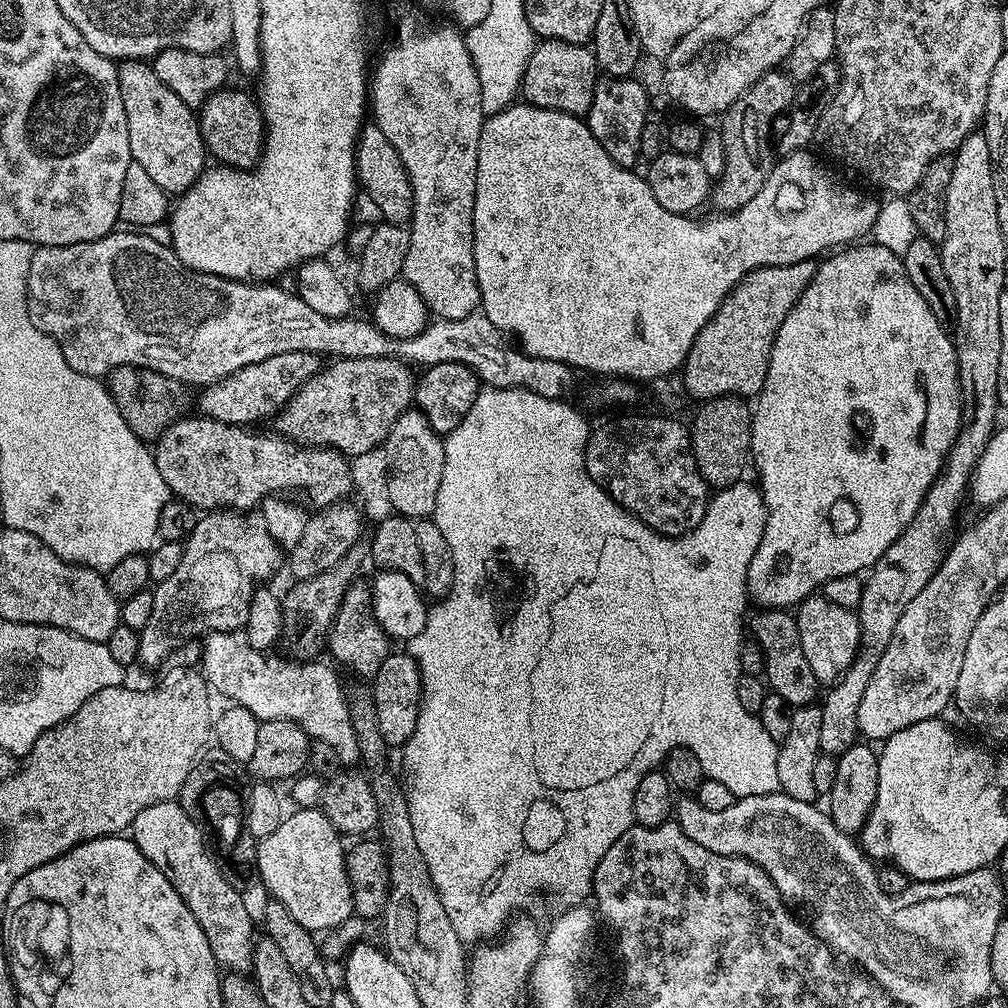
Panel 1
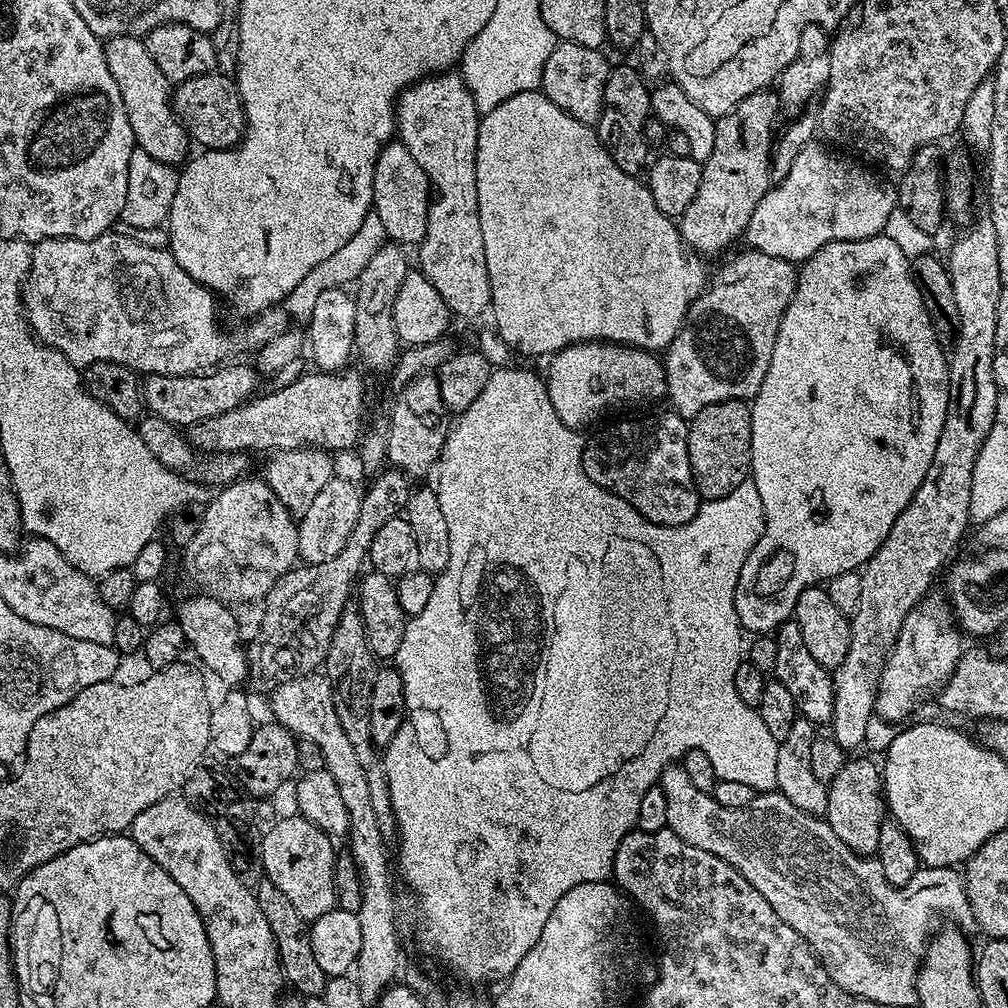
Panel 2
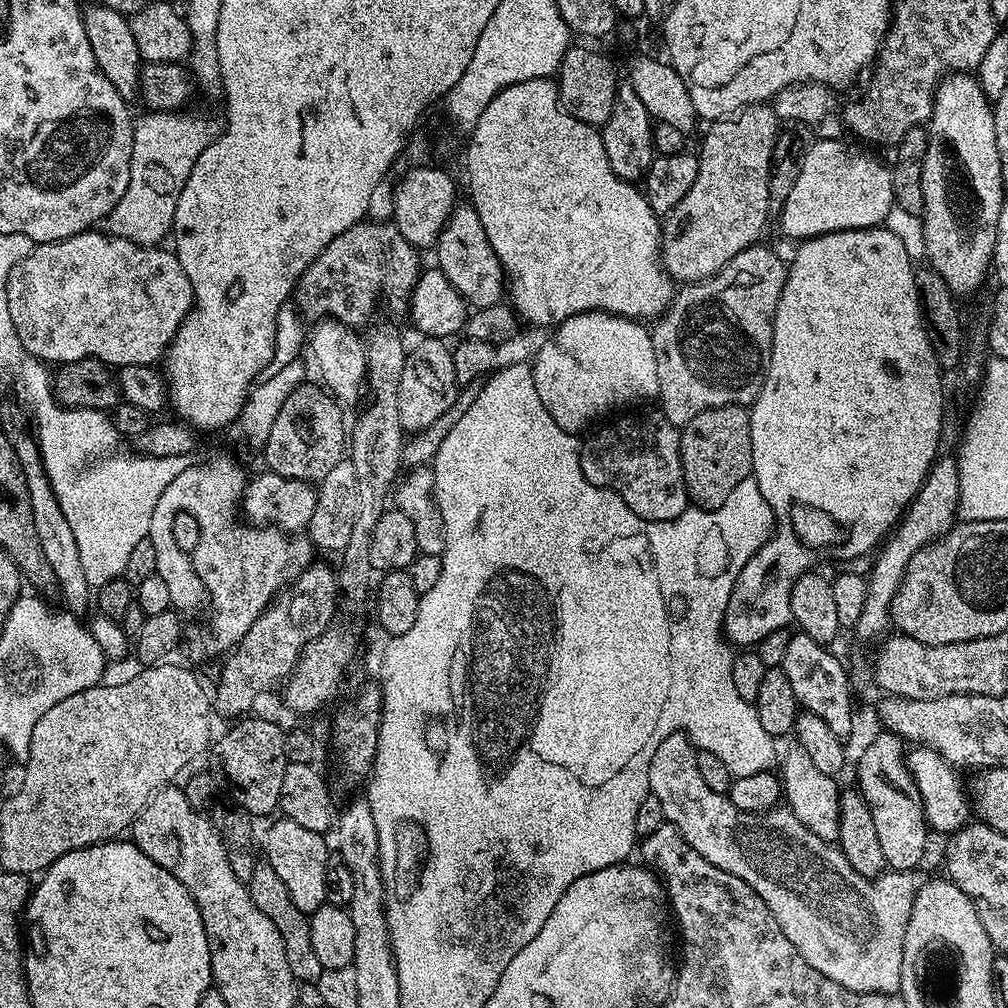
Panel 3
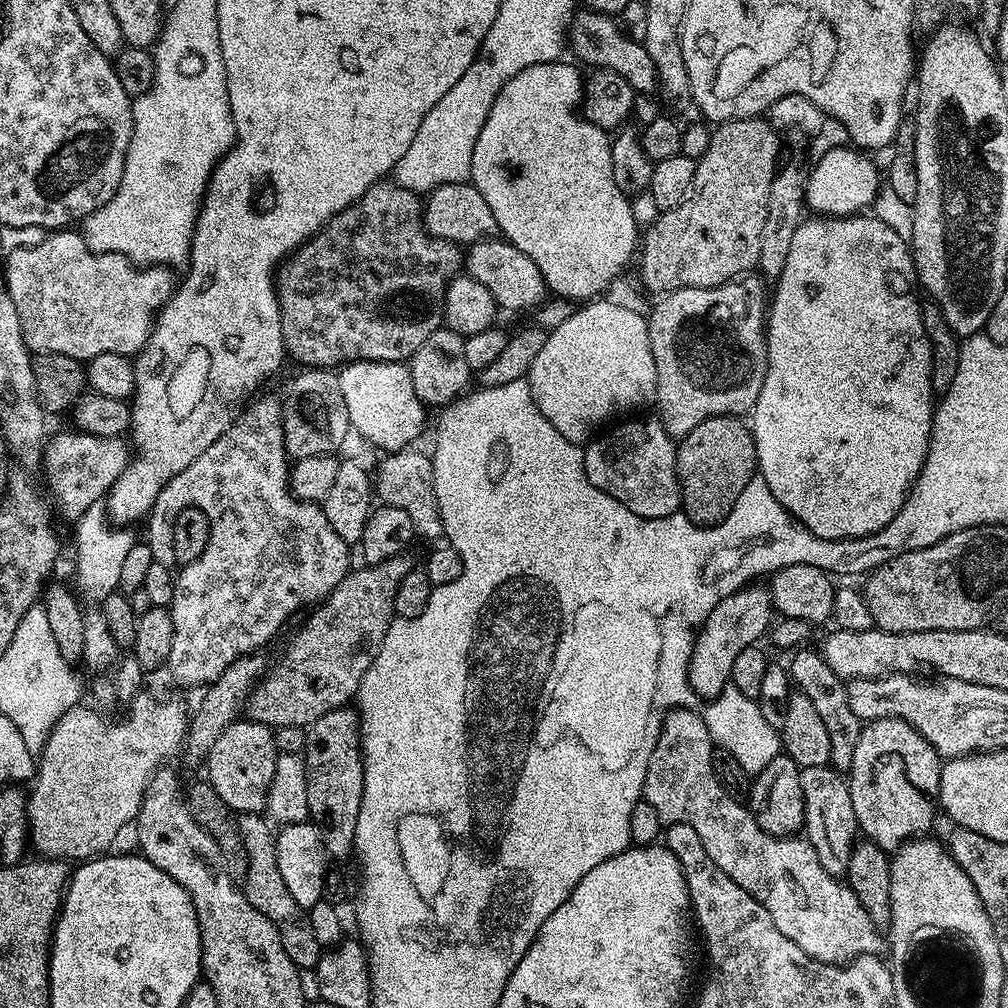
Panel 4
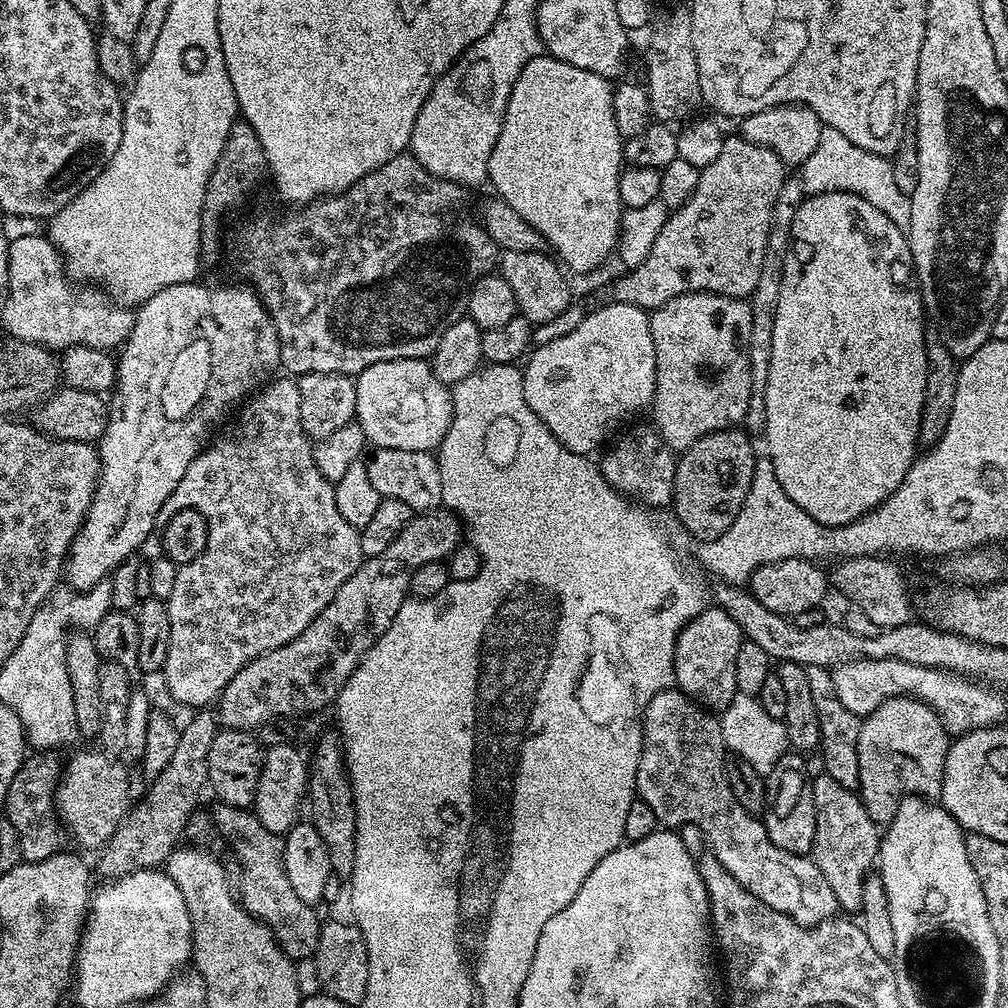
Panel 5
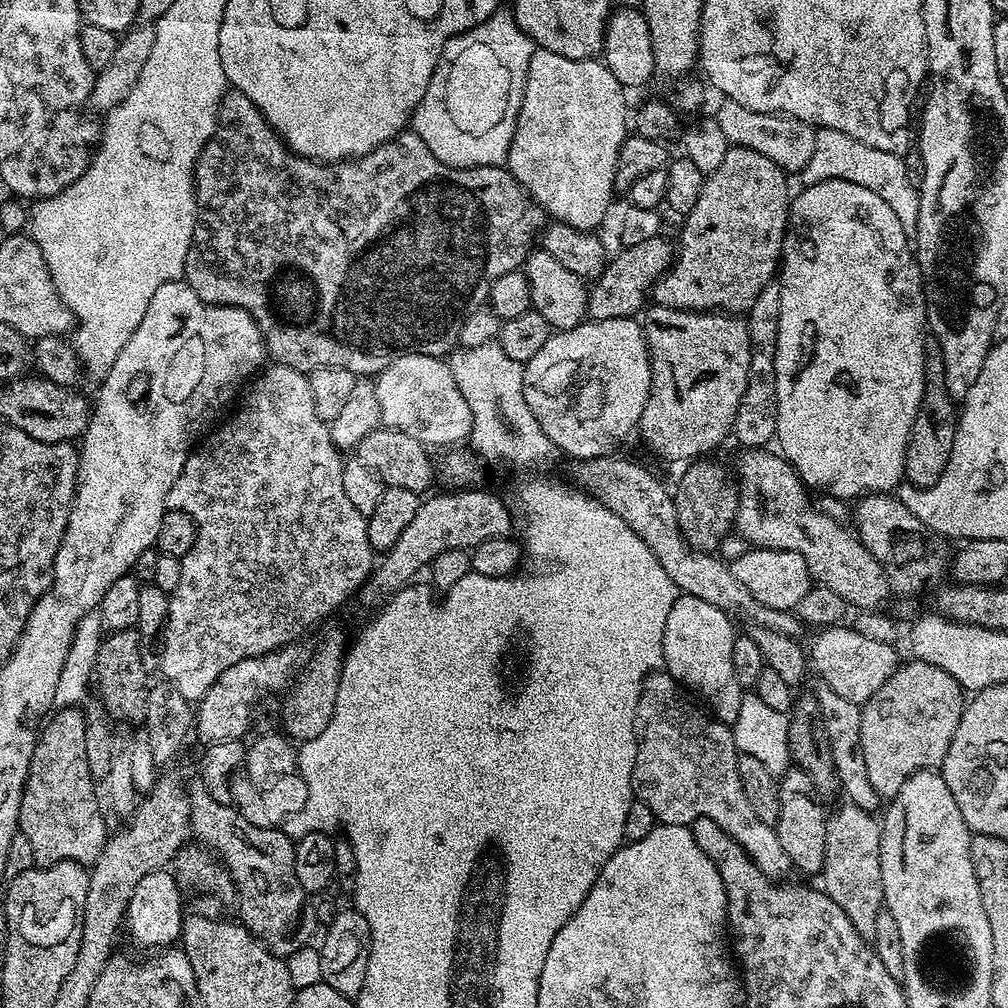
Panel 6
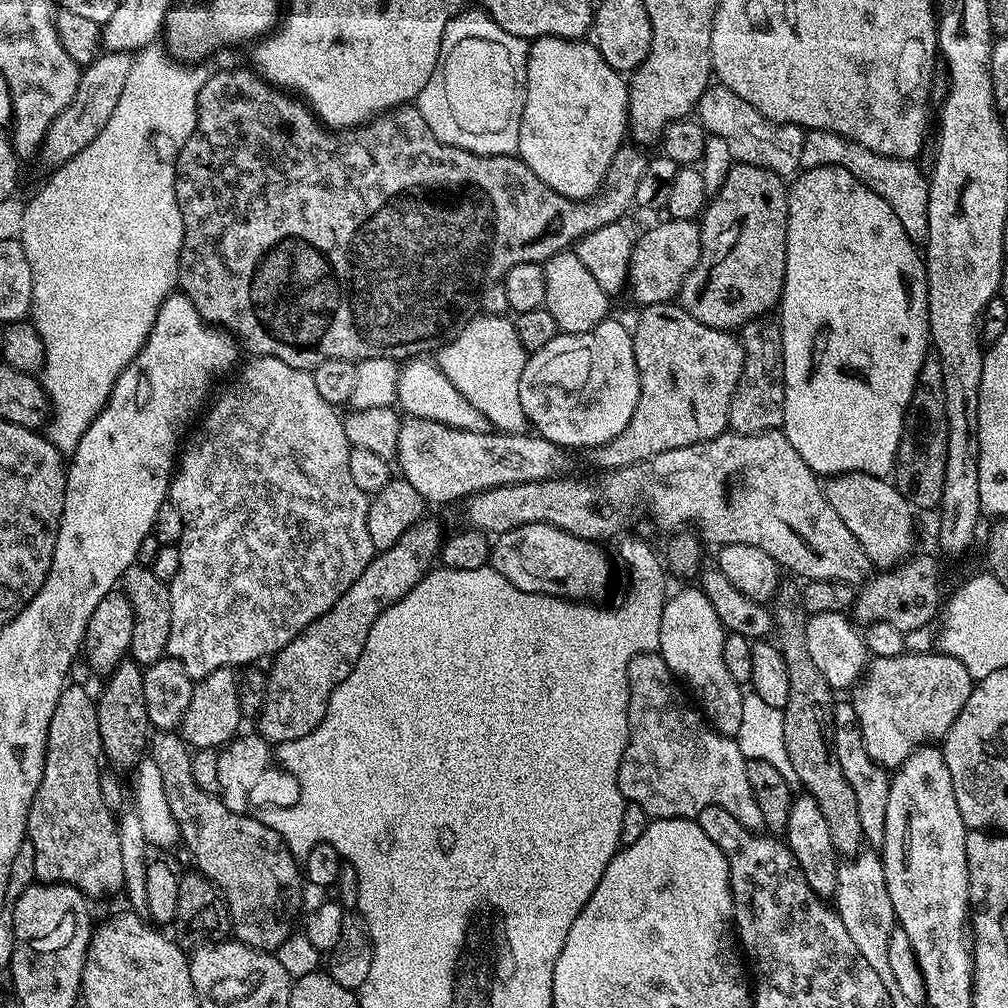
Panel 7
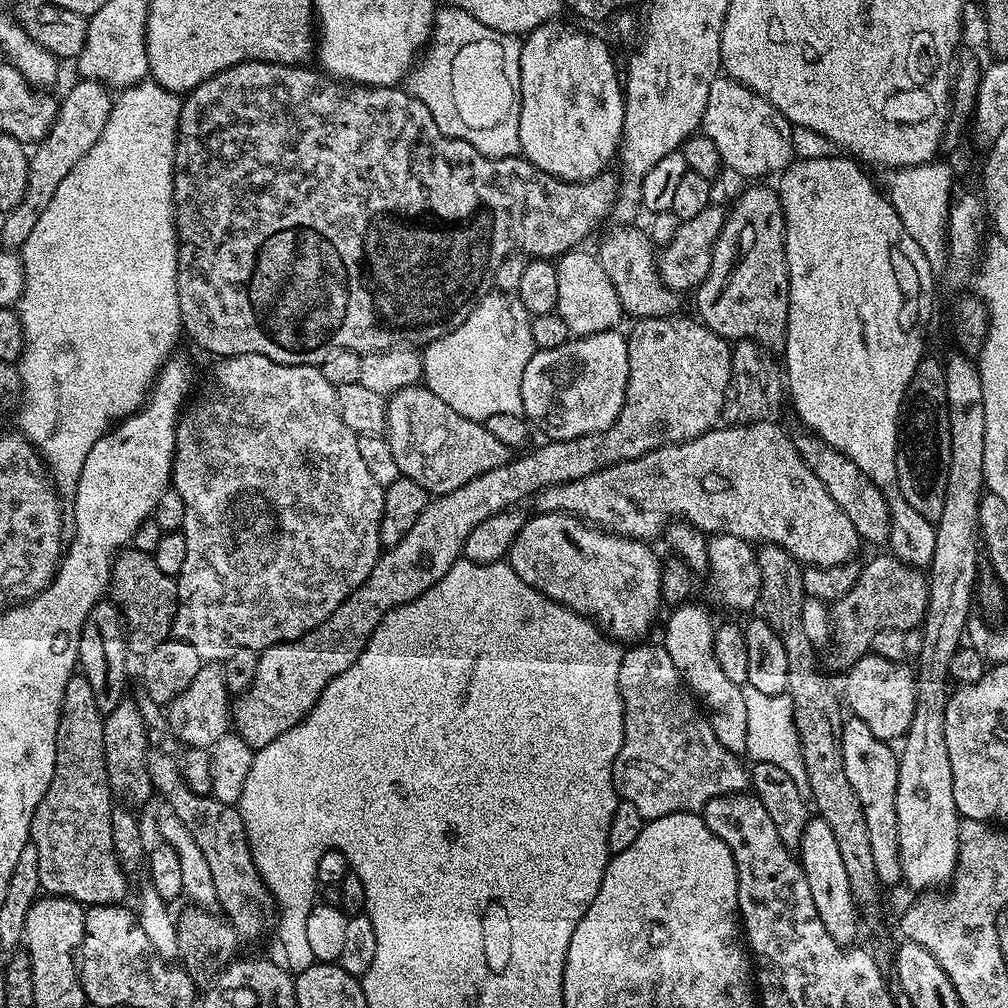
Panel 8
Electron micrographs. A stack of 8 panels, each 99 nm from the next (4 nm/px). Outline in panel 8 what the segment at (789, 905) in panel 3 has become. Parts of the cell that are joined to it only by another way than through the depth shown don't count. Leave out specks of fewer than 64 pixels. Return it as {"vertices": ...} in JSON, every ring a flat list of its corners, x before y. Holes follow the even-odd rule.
{"vertices":[[633,643,618,666,618,686,624,703,624,741,612,767,612,781,617,797,631,802,645,821,657,820,675,812,700,814,706,802,719,796,731,796,733,792,744,792,750,784,750,772,747,767,740,765,736,757,739,755,733,749,722,746,722,742,714,738,711,719,690,695,680,679,680,669,674,666,663,643,648,643]]}

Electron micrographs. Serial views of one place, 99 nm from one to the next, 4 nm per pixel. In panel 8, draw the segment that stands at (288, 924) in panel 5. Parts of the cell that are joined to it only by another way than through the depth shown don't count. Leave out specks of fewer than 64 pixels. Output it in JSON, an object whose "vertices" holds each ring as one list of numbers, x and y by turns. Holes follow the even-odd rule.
{"vertices":[[143,686,136,688,134,699,146,726,146,762,155,795,161,796,168,803,167,811,186,826,202,850,203,857,210,866,211,877,214,878,219,911,232,925,241,941,256,940,259,936,266,935,271,928,273,931,278,924,276,900,256,869,252,848,248,844,248,835,244,829,245,824,239,811,233,805,218,802,211,794,194,794,190,786,186,786,180,770,182,745,170,730,165,709,156,704,154,698,150,698,150,694,146,694]]}

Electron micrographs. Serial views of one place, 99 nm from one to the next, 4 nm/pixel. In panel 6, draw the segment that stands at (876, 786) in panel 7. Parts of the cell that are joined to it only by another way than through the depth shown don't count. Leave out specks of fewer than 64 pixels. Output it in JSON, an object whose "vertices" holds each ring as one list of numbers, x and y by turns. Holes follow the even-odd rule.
{"vertices":[[823,682,817,683,814,695,818,702,822,726,826,730,826,742,830,742,830,755,834,757,834,770,839,791,841,793,844,791,848,795,845,796,847,803,858,806,867,812,875,813,881,807,882,797,870,783,870,777,866,775,866,758,862,758,861,705,842,698,837,691,832,690]]}

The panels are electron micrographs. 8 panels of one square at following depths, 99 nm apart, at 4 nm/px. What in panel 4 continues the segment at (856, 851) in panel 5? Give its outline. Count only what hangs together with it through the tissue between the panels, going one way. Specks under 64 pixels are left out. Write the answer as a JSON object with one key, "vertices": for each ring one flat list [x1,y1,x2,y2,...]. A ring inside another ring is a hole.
{"vertices":[[831,766,802,768,800,777,804,799,803,835,814,846,814,854,818,854,818,862,822,862,828,875,843,877,850,866,850,854,858,839,854,802,850,802,847,779]]}

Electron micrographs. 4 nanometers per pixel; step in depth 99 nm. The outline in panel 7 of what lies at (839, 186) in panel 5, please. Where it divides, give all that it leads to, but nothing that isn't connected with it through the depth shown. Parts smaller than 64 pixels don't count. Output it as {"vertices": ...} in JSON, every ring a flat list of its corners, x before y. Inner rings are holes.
{"vertices":[[817,128,807,129,804,133,801,169,818,166,838,166,841,172,854,174,858,182,872,191,872,195,886,198,889,212,896,213,898,222,906,222,904,235,913,242,924,242,928,238,928,181,929,177,919,168,916,160,899,160,893,156,883,156,866,150,853,140,839,136,837,132,827,132]]}

